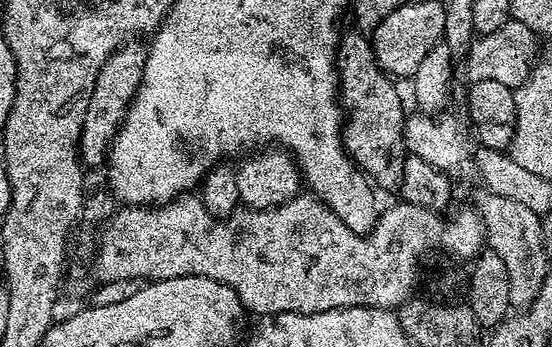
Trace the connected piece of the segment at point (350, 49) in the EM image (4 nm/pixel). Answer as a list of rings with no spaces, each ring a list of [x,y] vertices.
[[[358,30],[350,31],[340,35],[335,57],[339,98],[345,117],[343,147],[376,189],[398,189],[403,182],[409,155],[404,140],[404,128],[409,116],[407,112],[403,113],[403,100],[395,85],[398,83],[379,67],[375,59],[372,41]]]

